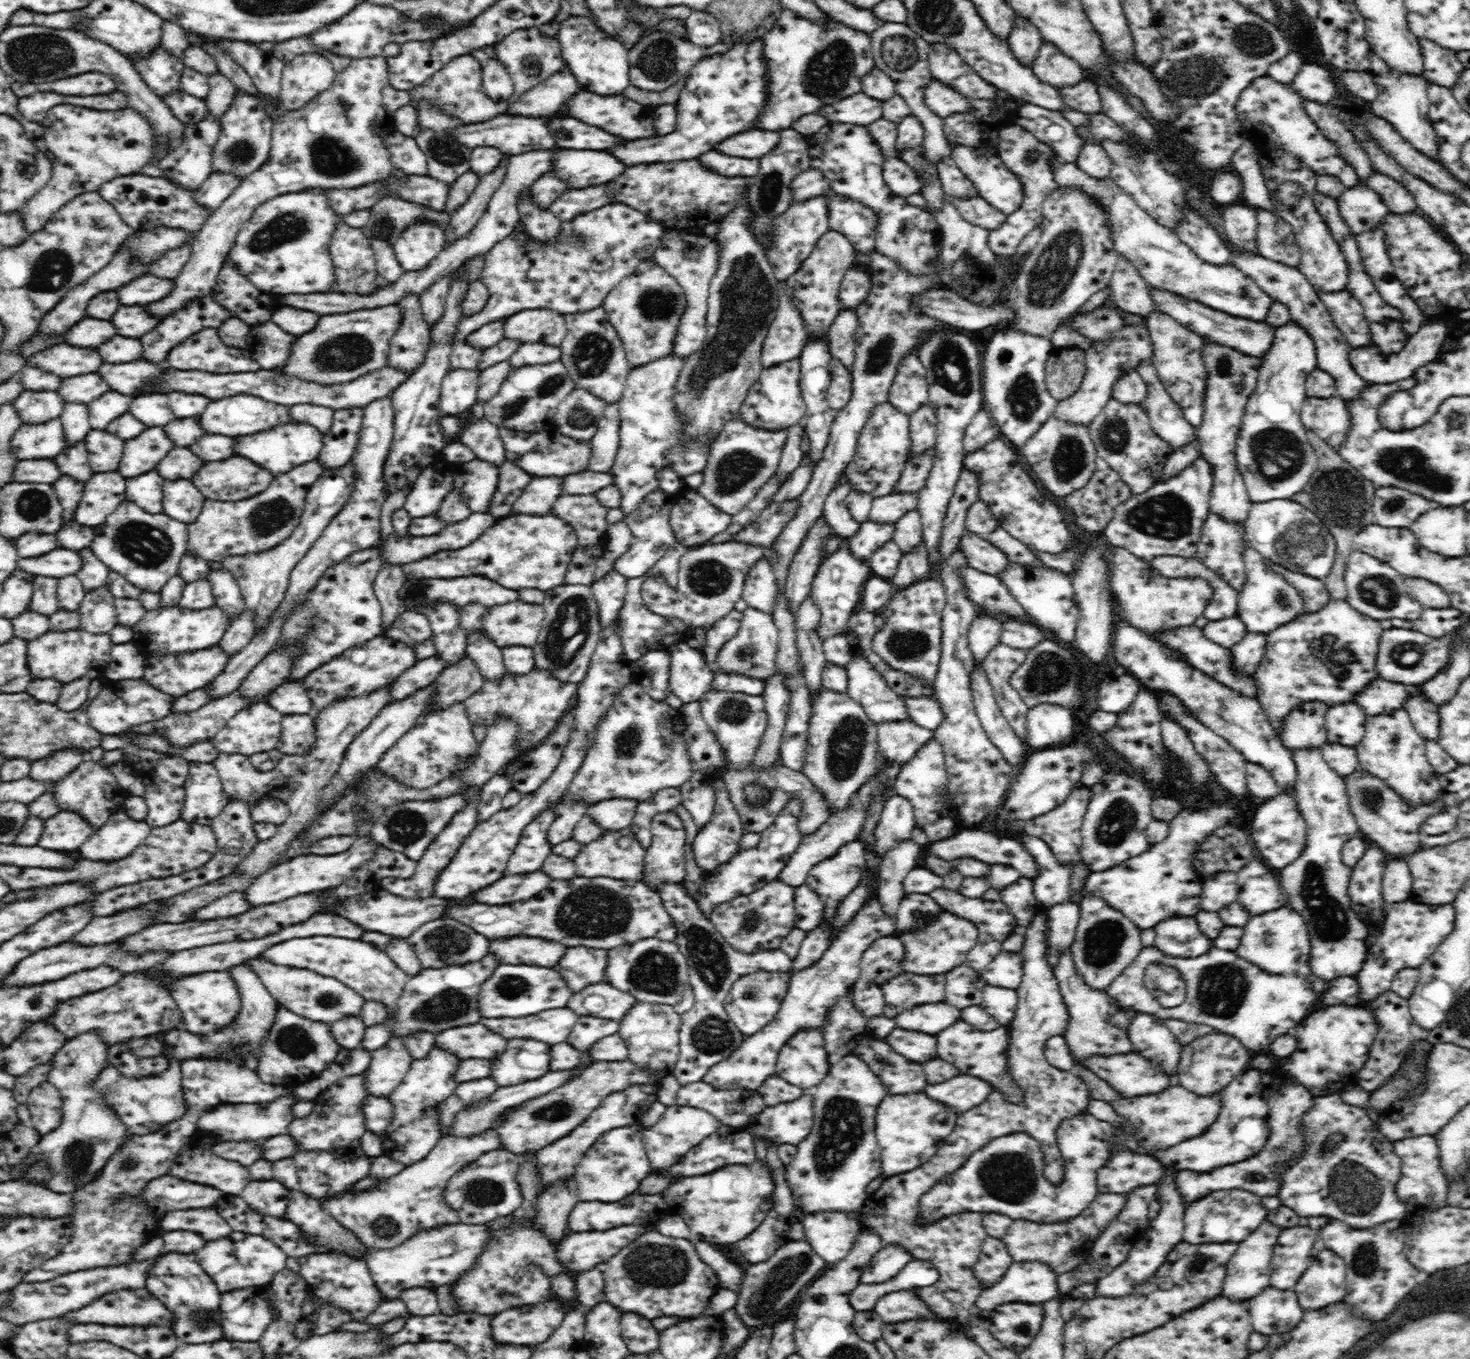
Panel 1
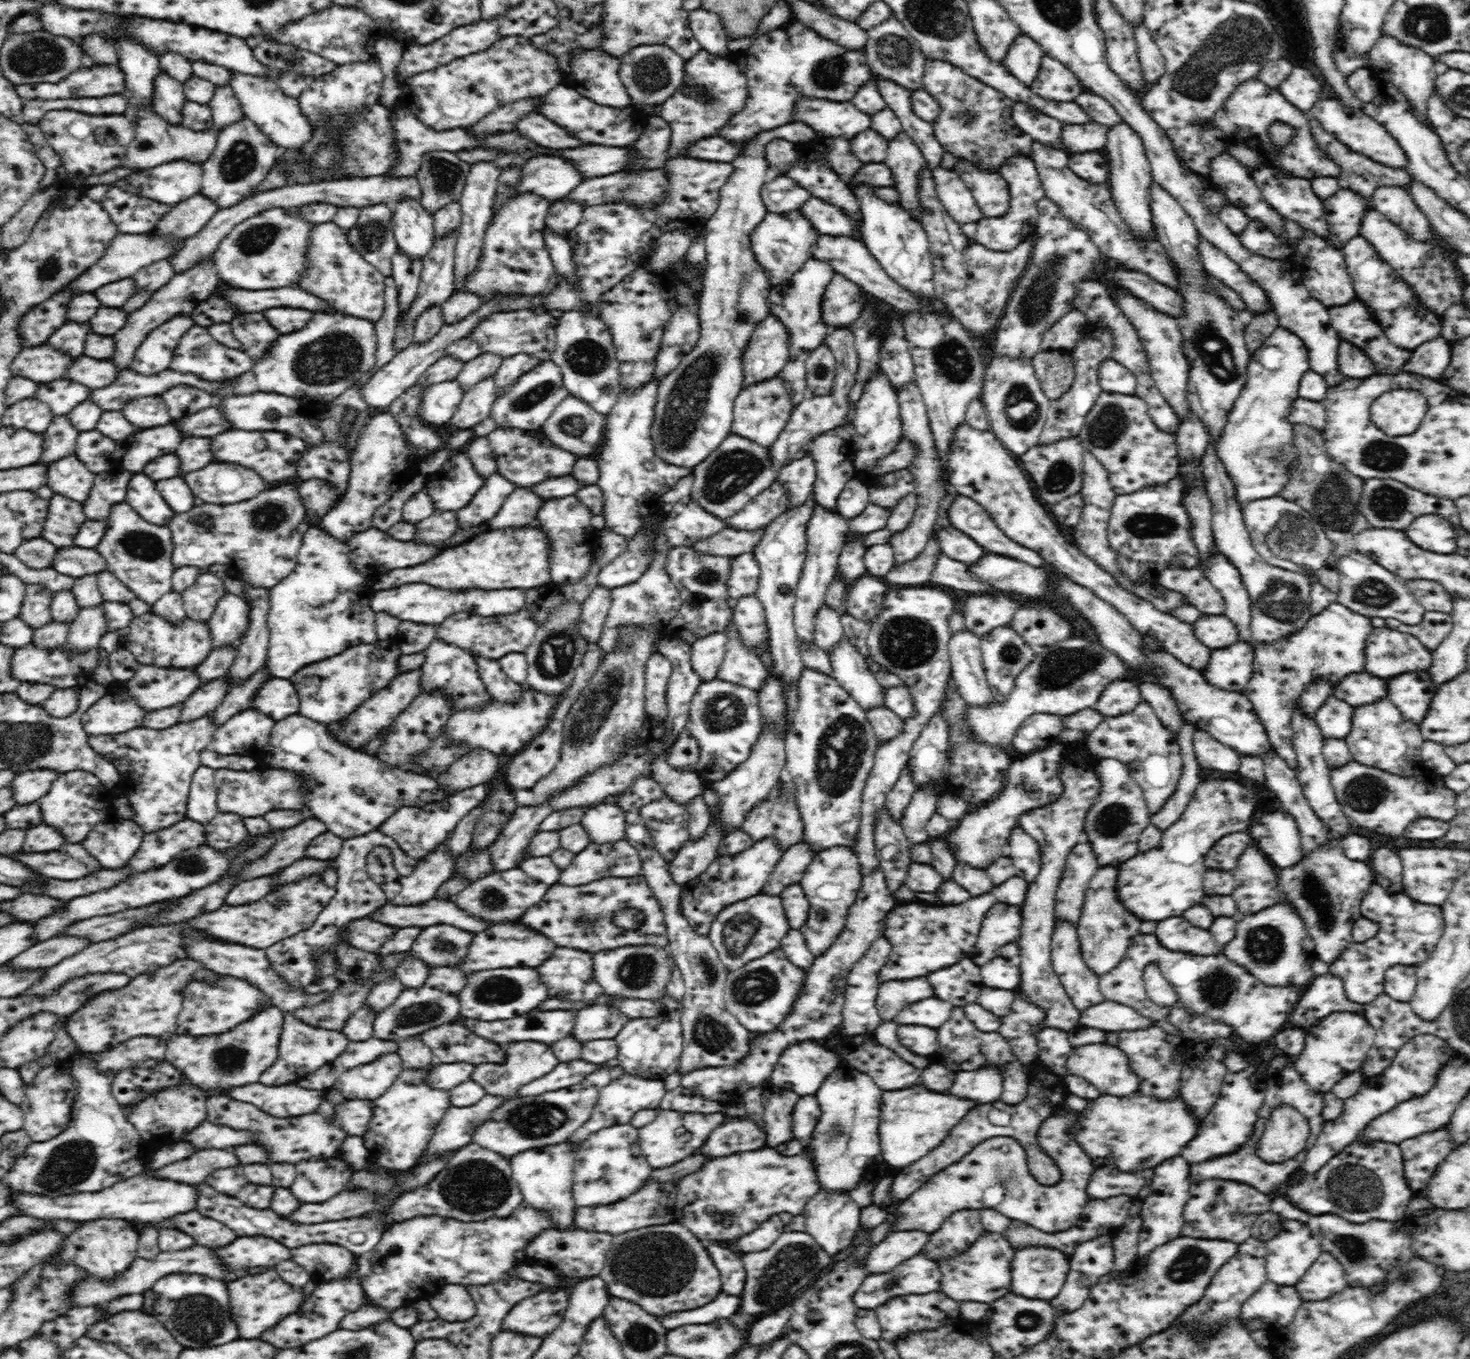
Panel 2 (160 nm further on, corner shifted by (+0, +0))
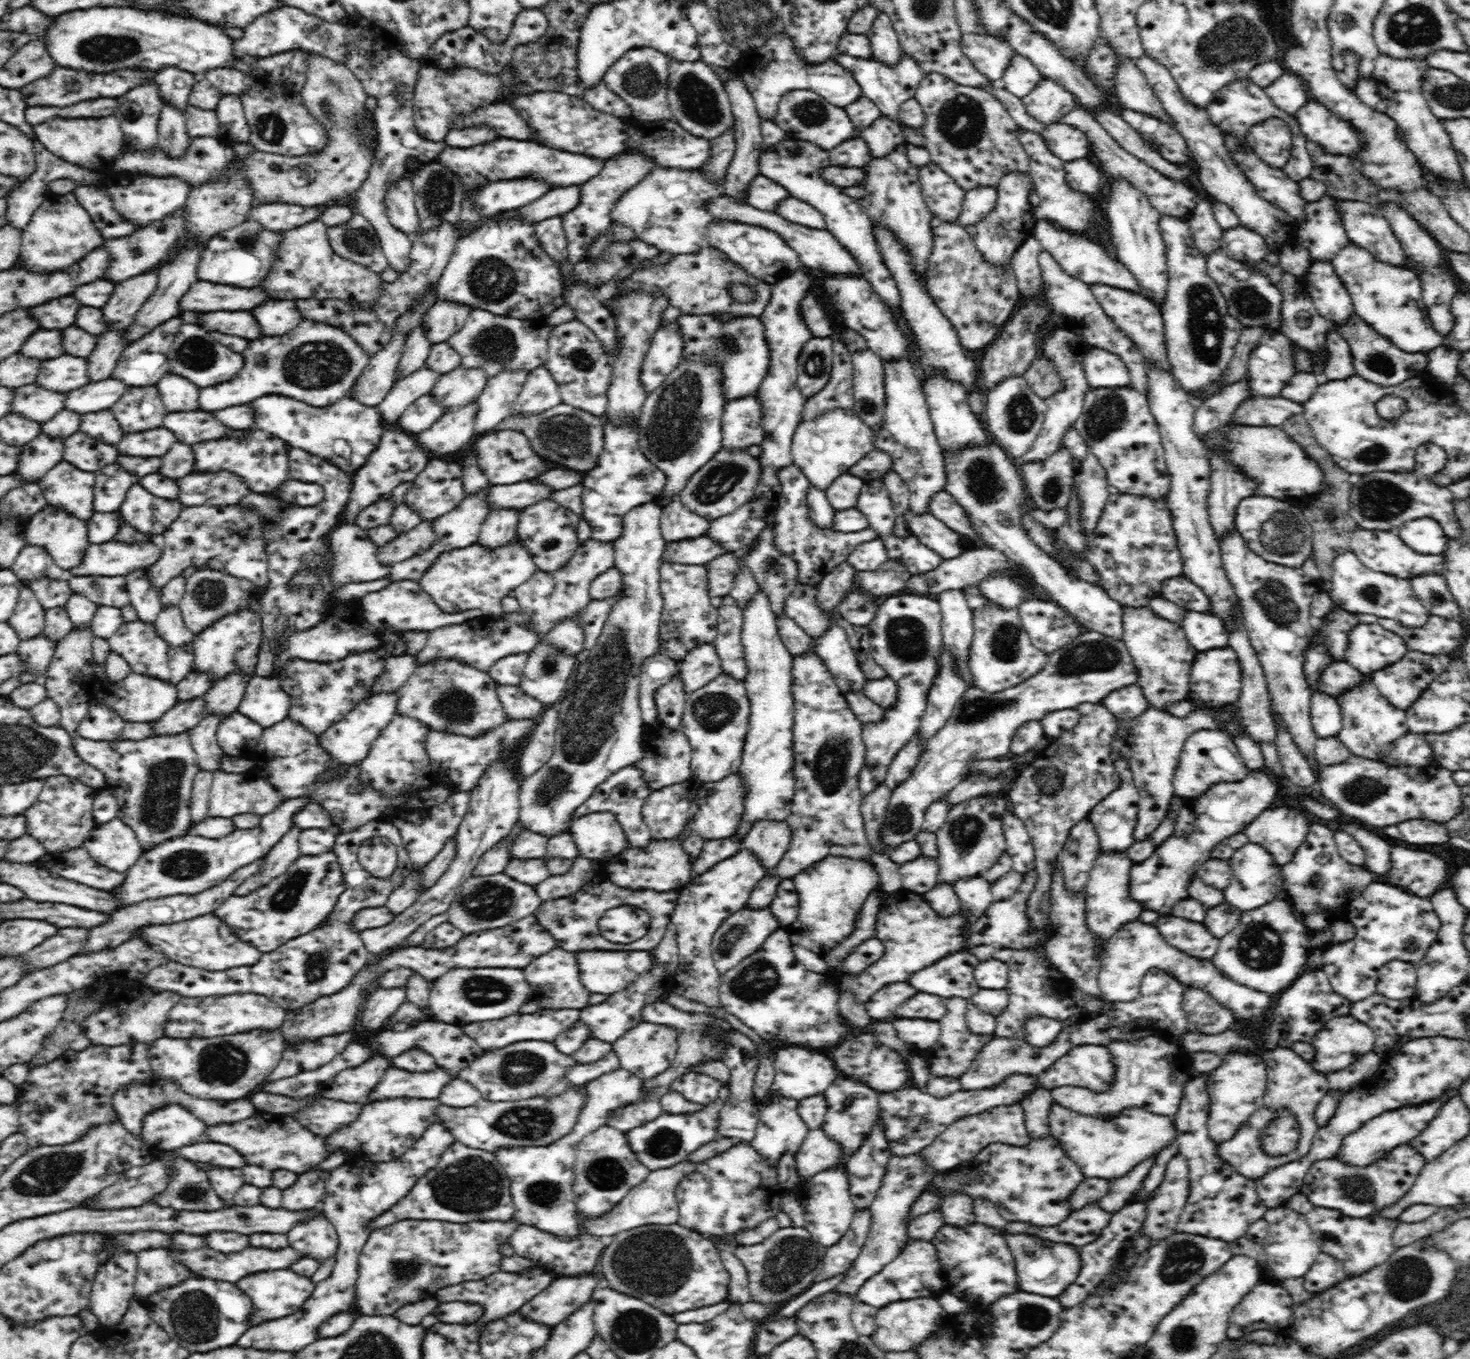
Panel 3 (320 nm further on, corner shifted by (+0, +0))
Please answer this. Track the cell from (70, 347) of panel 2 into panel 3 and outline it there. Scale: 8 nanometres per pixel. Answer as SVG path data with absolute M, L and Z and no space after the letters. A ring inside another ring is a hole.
M36 330L28 340L22 344L19 353L22 356L32 357L36 360L58 358L64 355L62 331Z

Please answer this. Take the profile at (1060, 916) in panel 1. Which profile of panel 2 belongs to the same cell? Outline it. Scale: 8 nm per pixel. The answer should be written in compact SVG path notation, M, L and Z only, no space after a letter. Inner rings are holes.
M1081 840L1077 843L1068 855L1058 890L1055 892L1054 914L1057 920L1076 925L1081 917L1090 881L1099 868L1090 841Z

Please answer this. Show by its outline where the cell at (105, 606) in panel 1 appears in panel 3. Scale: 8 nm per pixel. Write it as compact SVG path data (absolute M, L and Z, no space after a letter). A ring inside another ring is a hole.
M88 624L88 628L73 628L62 640L57 641L52 660L47 666L43 684L47 690L47 698L57 702L61 714L58 725L73 735L80 722L88 714L90 706L95 703L92 696L86 692L86 686L80 684L80 682L84 682L84 678L95 676L93 670L84 670L84 668L94 667L92 643L95 637L90 624Z

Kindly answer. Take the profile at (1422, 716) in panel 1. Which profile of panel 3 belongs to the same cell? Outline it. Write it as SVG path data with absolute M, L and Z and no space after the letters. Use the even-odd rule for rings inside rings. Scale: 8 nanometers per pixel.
M1408 650L1404 658L1394 662L1386 670L1377 670L1370 674L1371 681L1388 699L1389 703L1402 710L1406 710L1422 694L1422 691L1428 688L1430 682L1436 680L1442 672L1449 668L1451 661L1452 659L1446 655L1429 655Z

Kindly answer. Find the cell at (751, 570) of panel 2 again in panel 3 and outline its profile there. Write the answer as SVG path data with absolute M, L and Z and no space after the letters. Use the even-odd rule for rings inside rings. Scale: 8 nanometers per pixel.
M724 553L706 563L708 571L708 594L728 595L739 569L738 553Z

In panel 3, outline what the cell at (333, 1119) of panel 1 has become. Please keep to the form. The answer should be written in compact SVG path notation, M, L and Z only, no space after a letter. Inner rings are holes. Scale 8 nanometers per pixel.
M257 1111L252 1118L244 1118L242 1122L236 1122L236 1124L206 1125L207 1135L212 1142L236 1148L244 1156L246 1164L262 1166L266 1170L290 1170L296 1174L308 1172L312 1166L320 1164L329 1156L325 1137L314 1136L312 1132L302 1128L290 1115L284 1116Z

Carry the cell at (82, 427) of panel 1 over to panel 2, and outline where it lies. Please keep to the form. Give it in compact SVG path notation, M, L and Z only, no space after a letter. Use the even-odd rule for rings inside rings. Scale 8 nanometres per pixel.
M67 414L53 418L52 424L44 431L42 456L39 464L48 465L59 458L72 455L79 430L69 422Z

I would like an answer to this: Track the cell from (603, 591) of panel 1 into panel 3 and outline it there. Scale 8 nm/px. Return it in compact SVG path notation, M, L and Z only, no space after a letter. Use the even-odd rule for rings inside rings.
M573 615L564 622L554 625L546 634L542 634L539 641L545 640L551 646L559 648L564 654L578 655L583 650L583 626L579 623L579 616Z

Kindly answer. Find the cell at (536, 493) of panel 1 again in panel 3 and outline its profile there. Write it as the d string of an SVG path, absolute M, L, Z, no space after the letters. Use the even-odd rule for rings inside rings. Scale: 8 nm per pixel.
M492 509L484 519L477 542L488 548L500 548L517 539L516 527L521 509Z

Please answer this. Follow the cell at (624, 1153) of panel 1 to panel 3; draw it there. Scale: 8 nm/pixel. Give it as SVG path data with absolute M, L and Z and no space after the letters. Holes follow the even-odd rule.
M604 1125L600 1130L587 1134L578 1143L575 1151L573 1193L575 1207L586 1219L598 1219L612 1211L612 1208L626 1196L630 1188L638 1186L646 1180L648 1172L631 1151L626 1132L614 1130Z

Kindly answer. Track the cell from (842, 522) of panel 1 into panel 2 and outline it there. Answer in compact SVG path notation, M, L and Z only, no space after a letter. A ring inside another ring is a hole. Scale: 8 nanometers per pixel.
M840 425L825 433L818 434L812 440L808 441L806 454L811 454L814 459L816 476L813 484L813 495L822 507L825 509L837 510L837 498L847 482L855 478L853 470L853 457L856 452L856 443L854 437L856 429L854 425Z

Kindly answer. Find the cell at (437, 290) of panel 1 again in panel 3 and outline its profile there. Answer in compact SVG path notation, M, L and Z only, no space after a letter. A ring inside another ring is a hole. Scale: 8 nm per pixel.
M419 325L410 332L402 349L402 356L397 364L400 379L425 366L425 360L428 358L429 348L432 345L426 339L426 331L422 329L422 326Z

